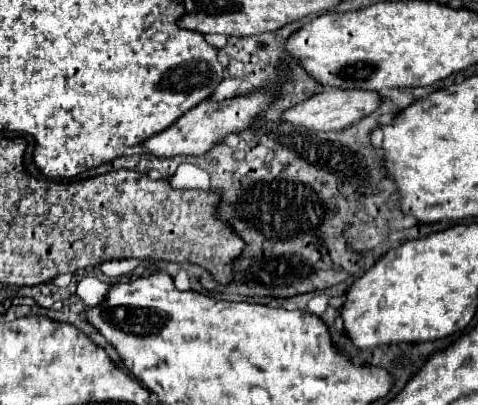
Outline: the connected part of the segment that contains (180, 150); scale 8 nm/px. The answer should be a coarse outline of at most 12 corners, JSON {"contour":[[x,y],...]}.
{"contour":[[267,93],[203,101],[139,147],[201,157],[253,125]]}

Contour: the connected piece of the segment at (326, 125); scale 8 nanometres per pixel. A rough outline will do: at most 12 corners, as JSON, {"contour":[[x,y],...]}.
{"contour":[[327,87],[281,121],[341,131],[375,111],[375,91]]}

